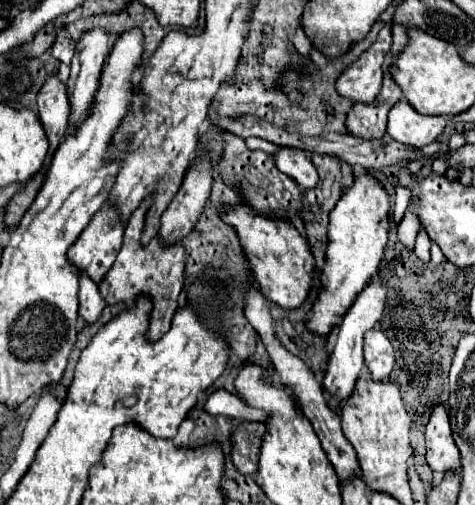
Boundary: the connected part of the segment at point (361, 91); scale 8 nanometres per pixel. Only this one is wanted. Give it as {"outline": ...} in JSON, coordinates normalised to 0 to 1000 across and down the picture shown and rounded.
{"outline":[[[808,48],[792,83],[712,150],[707,182],[745,206],[783,202],[804,170],[804,127],[821,91],[825,91],[821,48]]]}

